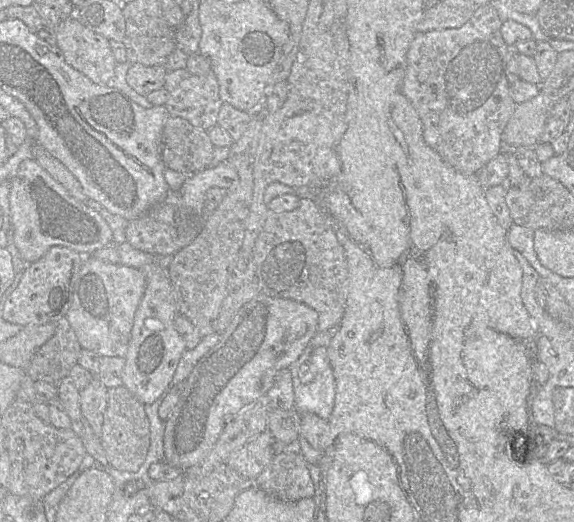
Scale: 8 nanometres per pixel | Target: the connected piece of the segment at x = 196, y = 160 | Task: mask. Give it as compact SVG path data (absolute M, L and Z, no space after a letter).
M169 116L162 136L162 156L167 168L195 173L207 168L215 146L207 130L193 126L181 117Z

